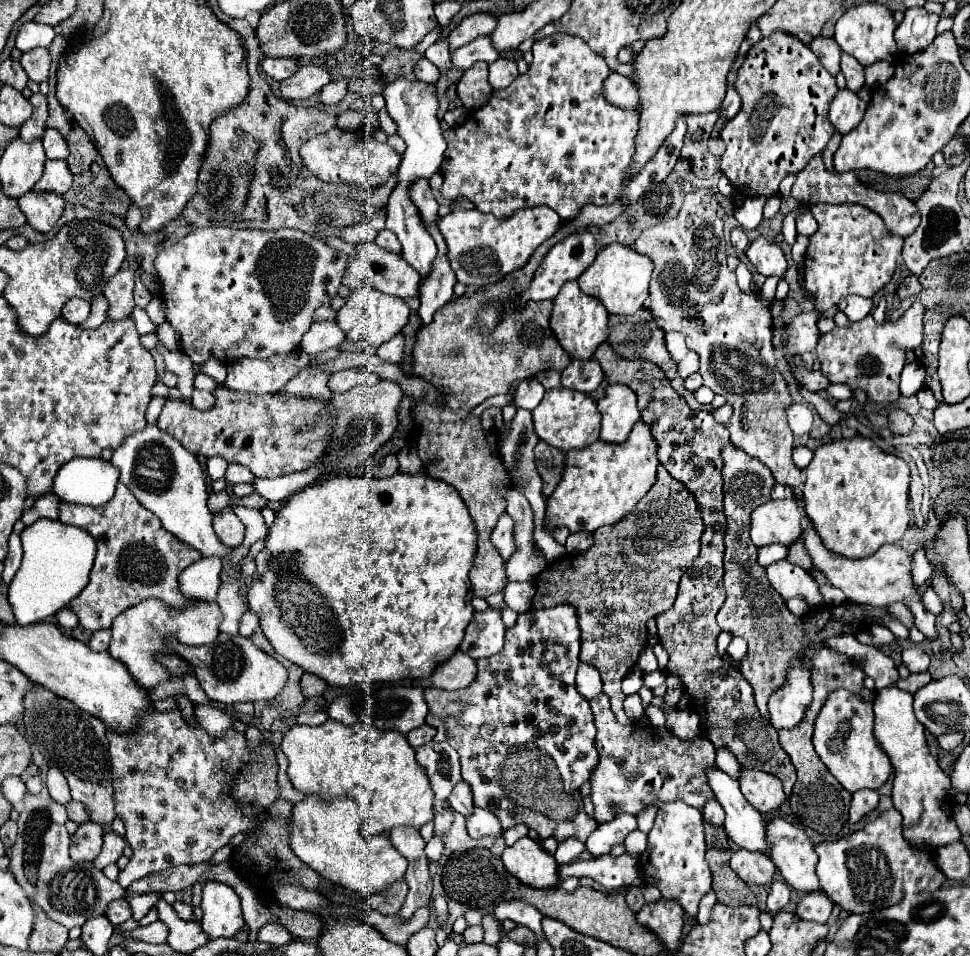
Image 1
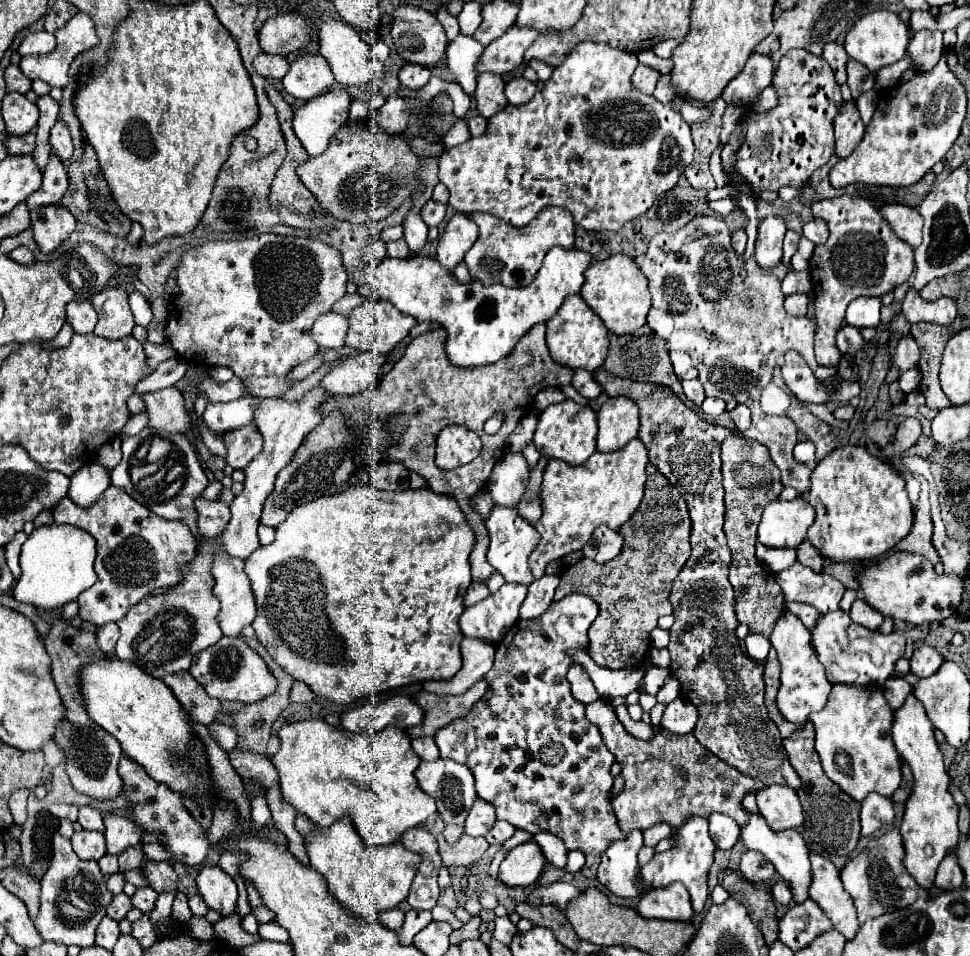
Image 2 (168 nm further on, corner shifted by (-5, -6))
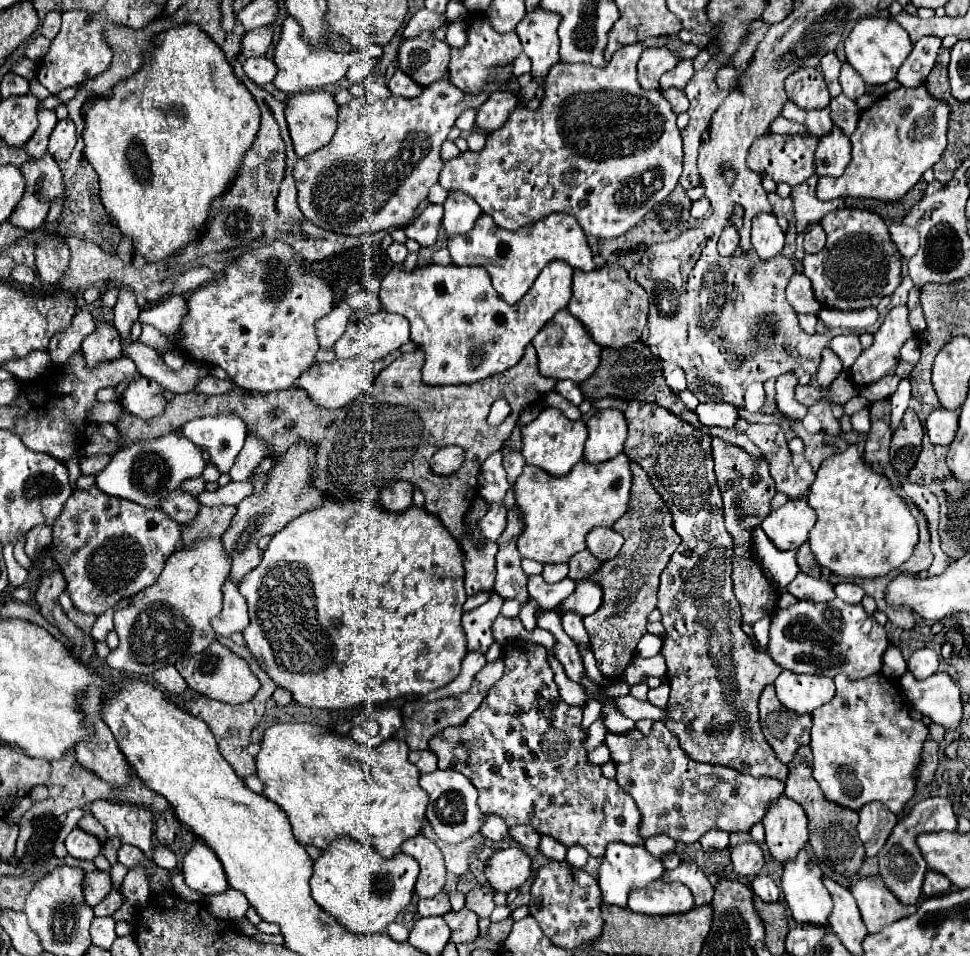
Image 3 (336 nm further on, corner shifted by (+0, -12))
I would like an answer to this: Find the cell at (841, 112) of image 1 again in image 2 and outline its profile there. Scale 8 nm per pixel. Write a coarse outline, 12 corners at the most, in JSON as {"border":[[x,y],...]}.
{"border":[[856,104],[834,118],[836,156],[848,158],[864,136]]}

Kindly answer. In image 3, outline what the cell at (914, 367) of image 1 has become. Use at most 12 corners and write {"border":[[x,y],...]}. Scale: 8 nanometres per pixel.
{"border":[[889,374],[861,388],[869,402],[889,398],[897,390],[899,376]]}

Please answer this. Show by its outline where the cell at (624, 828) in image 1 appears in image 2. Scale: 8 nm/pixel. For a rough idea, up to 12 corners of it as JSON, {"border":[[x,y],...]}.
{"border":[[640,830],[612,842],[600,884],[620,898],[640,896]]}

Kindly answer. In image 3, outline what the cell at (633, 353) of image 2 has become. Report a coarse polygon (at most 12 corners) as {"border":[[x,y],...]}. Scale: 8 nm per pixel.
{"border":[[641,340],[603,348],[579,384],[585,398],[655,402],[691,426],[761,458],[743,432],[705,428],[665,384]]}

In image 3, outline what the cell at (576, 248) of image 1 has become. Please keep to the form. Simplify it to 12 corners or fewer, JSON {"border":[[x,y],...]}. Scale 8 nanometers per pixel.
{"border":[[549,262],[507,304],[481,266],[393,268],[381,308],[411,324],[423,382],[515,366],[571,300]]}

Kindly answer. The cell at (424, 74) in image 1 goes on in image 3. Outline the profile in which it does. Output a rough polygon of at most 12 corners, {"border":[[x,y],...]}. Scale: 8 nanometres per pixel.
{"border":[[401,70],[389,80],[393,96],[415,98],[423,92],[411,76]]}

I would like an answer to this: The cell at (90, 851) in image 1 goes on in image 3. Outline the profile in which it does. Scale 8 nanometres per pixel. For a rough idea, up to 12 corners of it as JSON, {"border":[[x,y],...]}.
{"border":[[81,828],[65,838],[69,856],[93,860],[101,842]]}

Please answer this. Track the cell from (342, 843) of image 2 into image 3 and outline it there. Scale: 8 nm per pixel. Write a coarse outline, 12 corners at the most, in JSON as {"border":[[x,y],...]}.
{"border":[[339,836],[313,900],[347,932],[385,932],[413,898],[417,860]]}

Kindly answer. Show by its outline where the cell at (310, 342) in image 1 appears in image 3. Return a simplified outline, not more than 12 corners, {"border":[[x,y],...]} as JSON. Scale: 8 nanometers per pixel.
{"border":[[341,302],[317,320],[319,346],[331,350],[345,332],[351,308]]}

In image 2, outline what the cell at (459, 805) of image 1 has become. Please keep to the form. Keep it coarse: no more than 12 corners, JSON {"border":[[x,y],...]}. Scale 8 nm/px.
{"border":[[478,798],[466,834],[484,836],[496,822],[494,806]]}

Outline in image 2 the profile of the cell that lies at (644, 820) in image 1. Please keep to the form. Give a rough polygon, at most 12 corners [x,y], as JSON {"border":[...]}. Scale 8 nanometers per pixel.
{"border":[[662,824],[644,832],[644,844],[656,846],[670,838],[672,828]]}

